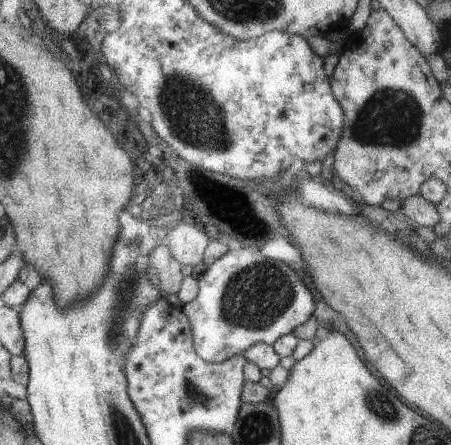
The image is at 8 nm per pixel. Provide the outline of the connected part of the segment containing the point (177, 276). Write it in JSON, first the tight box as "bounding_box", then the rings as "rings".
{"bounding_box":[151,245,184,295],"rings":[[[167,245],[157,246],[151,254],[152,271],[157,273],[160,288],[165,294],[178,295],[184,281],[183,264],[173,258]]]}

